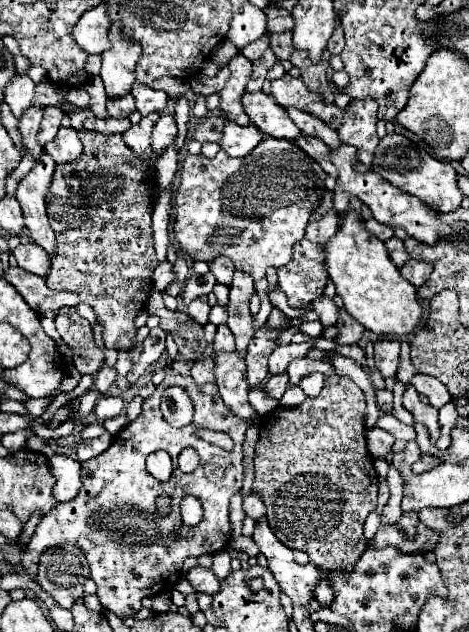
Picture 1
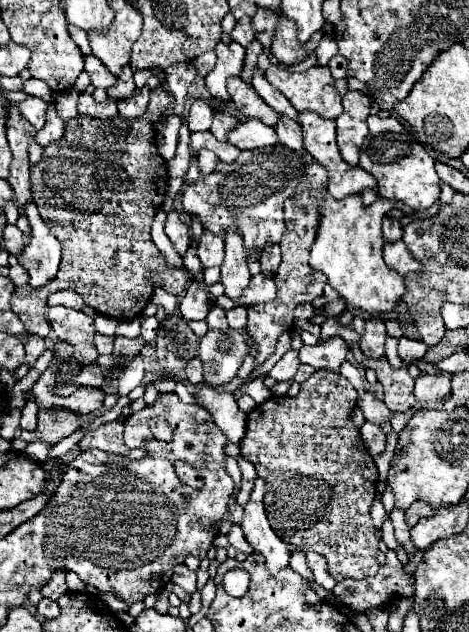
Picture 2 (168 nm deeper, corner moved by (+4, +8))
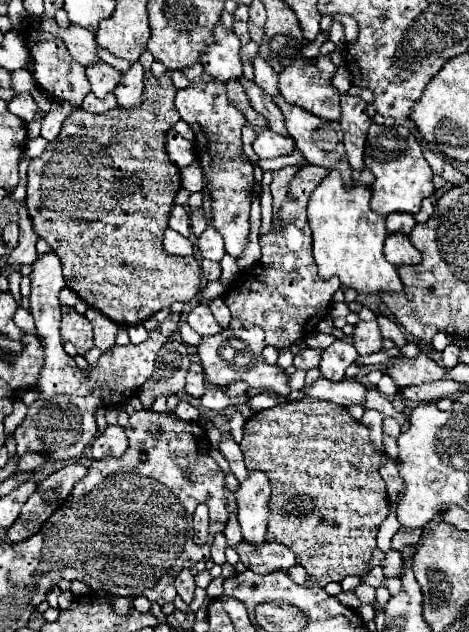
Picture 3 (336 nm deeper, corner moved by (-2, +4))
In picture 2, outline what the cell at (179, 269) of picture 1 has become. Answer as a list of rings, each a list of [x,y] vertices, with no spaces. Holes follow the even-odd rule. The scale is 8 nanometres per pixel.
[[[171,211],[167,215],[167,223],[165,223],[165,233],[171,239],[171,243],[175,245],[175,249],[179,251],[179,255],[183,257],[191,245],[191,237],[189,237],[189,221],[179,215],[177,211]]]

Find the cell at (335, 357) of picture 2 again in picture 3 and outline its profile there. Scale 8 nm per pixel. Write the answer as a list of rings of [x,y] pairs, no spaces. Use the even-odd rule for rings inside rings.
[[[335,339],[323,351],[319,369],[321,369],[321,373],[323,373],[325,379],[341,381],[345,377],[345,369],[355,361],[355,357],[357,357],[357,351],[355,351],[355,347],[349,341]]]

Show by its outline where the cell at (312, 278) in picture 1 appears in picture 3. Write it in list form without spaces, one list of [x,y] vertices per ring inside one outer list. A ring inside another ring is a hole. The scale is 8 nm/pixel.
[[[307,165],[301,171],[297,171],[297,175],[289,183],[287,199],[279,209],[281,231],[271,229],[269,233],[259,235],[259,243],[261,243],[259,263],[255,263],[249,269],[239,271],[235,281],[231,283],[229,291],[223,295],[223,301],[231,309],[231,315],[237,317],[245,329],[259,325],[265,331],[267,345],[273,345],[275,349],[287,349],[293,343],[297,343],[299,339],[303,339],[309,331],[313,331],[315,325],[327,315],[329,305],[333,301],[333,293],[341,287],[341,283],[337,279],[325,281],[317,275],[317,263],[313,261],[313,255],[311,255],[313,247],[311,247],[311,227],[307,221],[307,201],[309,201],[313,189],[321,183],[321,179],[327,177],[327,173],[329,171],[325,167],[317,167],[317,165]]]

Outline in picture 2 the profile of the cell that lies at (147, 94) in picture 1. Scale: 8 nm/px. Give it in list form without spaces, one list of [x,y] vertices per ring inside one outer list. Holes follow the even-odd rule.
[[[125,67],[123,73],[117,77],[117,85],[111,87],[107,91],[107,95],[113,97],[113,99],[127,99],[127,97],[133,97],[135,89],[137,87],[135,87],[135,81],[133,81],[133,71],[129,67]]]

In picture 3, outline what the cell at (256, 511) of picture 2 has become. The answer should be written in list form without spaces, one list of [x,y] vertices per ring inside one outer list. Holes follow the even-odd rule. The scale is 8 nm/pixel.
[[[249,471],[249,477],[239,483],[235,491],[235,501],[239,507],[241,533],[247,543],[259,545],[265,541],[267,531],[267,499],[271,495],[271,485],[265,473]]]

